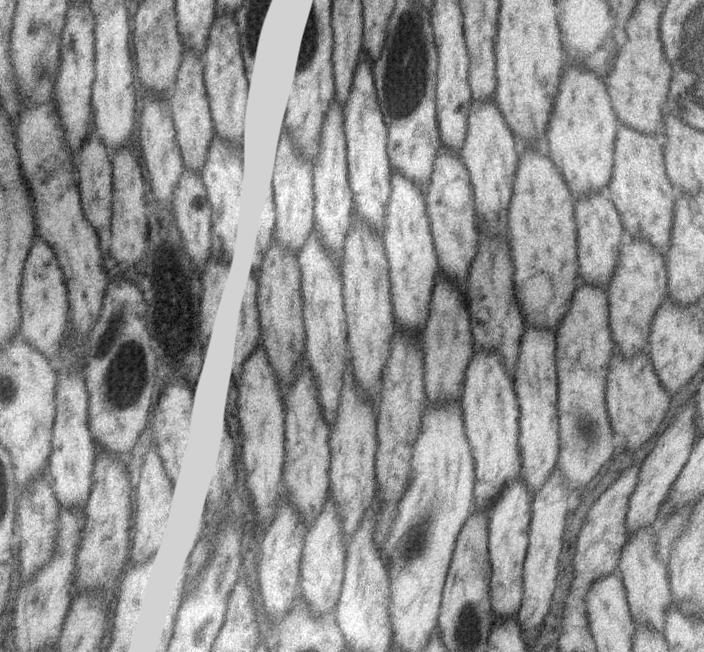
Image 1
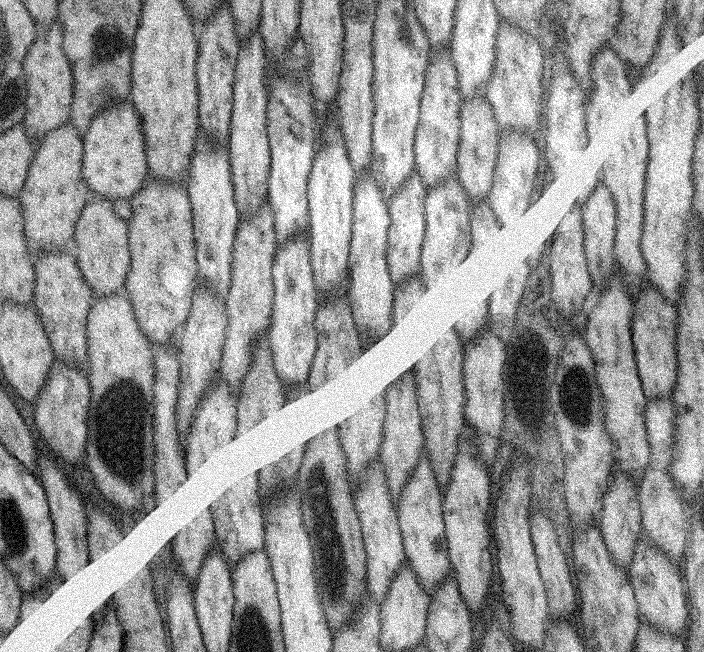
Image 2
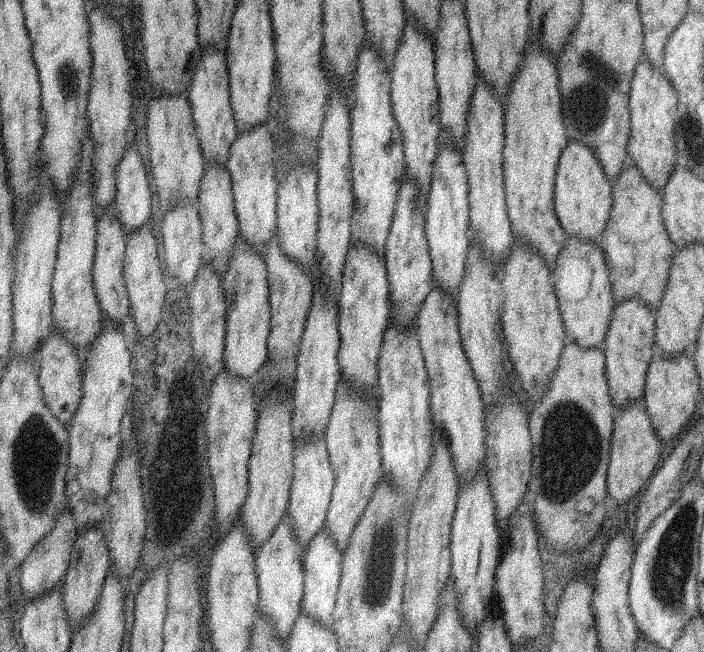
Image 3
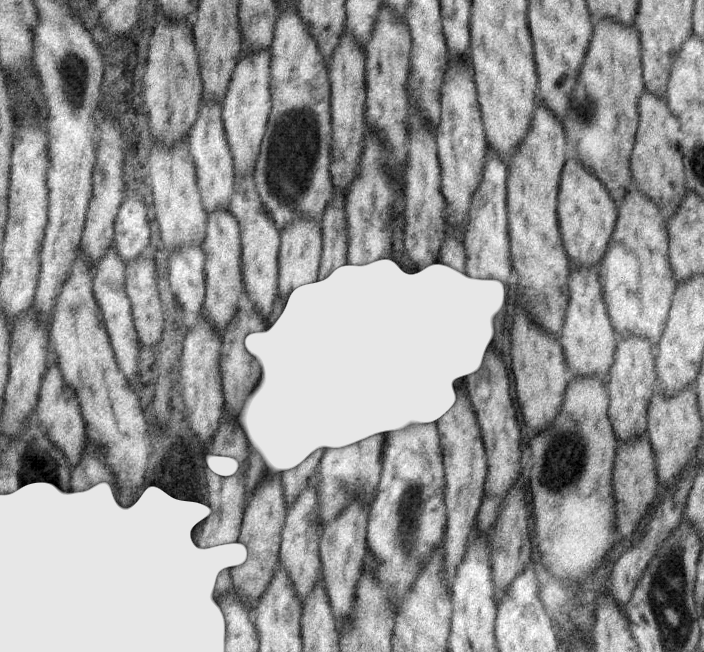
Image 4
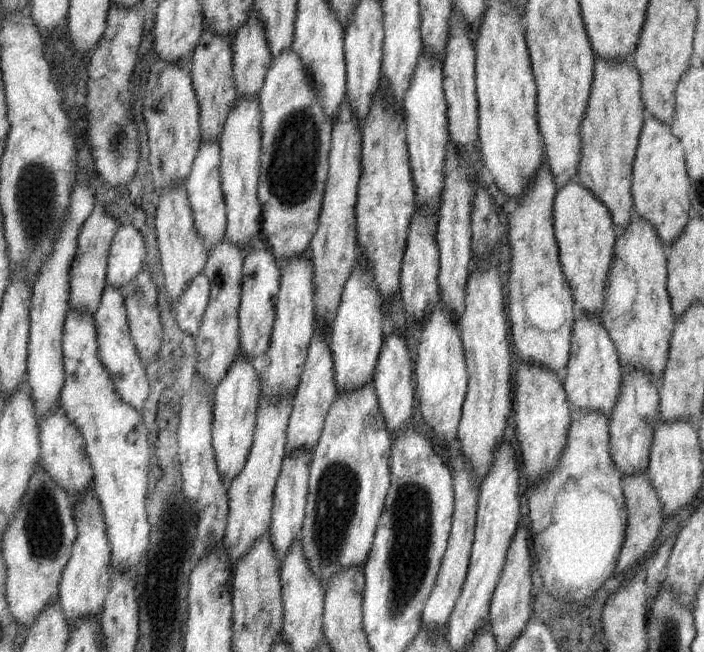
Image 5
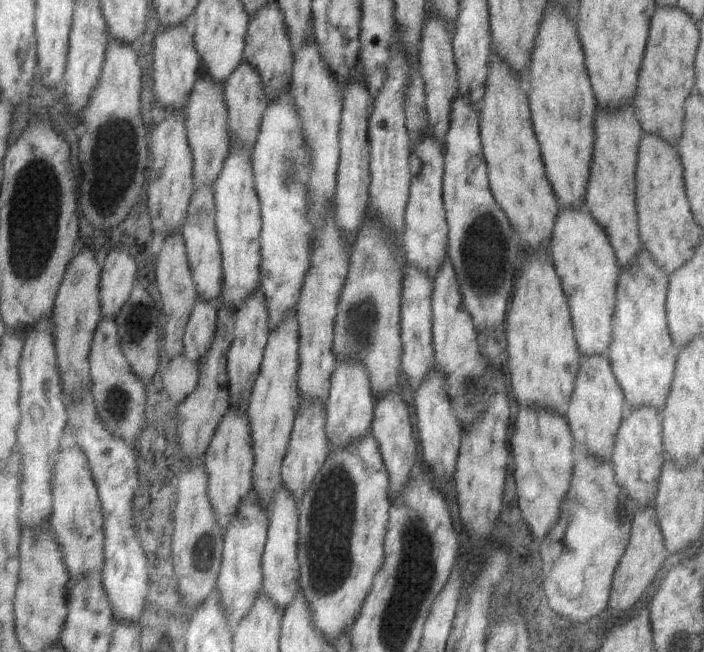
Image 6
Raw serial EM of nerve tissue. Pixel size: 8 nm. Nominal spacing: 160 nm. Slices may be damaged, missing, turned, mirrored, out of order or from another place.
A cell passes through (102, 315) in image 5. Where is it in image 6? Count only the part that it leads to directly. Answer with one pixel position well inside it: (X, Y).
(122, 398)

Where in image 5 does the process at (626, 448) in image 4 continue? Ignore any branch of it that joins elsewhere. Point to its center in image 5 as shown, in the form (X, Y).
(646, 516)

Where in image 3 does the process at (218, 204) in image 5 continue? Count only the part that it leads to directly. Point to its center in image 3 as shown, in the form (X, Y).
(210, 97)

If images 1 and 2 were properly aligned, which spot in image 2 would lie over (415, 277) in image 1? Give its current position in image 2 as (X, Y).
(293, 264)

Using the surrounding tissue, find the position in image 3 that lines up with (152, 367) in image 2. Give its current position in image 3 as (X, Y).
(539, 381)

